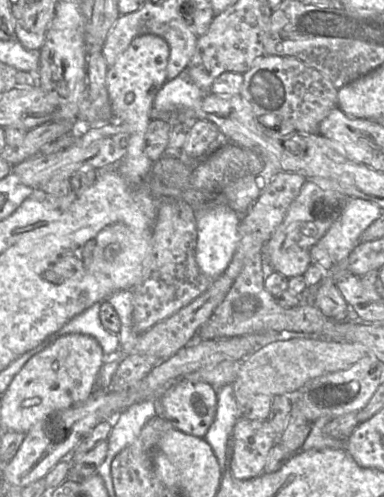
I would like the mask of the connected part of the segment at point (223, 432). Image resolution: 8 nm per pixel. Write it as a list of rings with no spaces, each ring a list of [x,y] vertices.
[[[227,384],[217,390],[215,419],[203,437],[211,446],[219,463],[222,475],[227,471],[227,445],[241,412],[236,402],[233,385]]]

